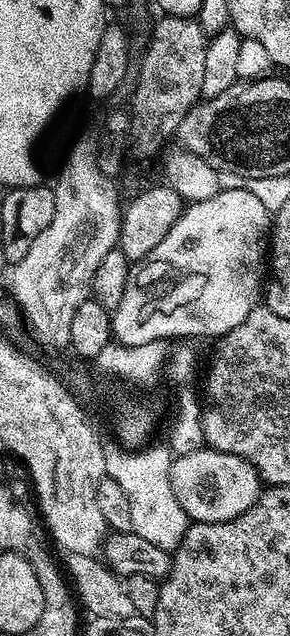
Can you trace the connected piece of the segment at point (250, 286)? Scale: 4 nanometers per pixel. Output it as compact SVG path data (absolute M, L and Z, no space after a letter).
M221 189L215 196L204 202L196 202L183 207L182 215L174 223L172 230L168 230L168 234L164 234L164 238L160 238L160 246L156 246L156 250L152 250L152 254L148 254L145 260L135 263L131 267L128 274L128 286L124 286L124 298L120 298L120 306L116 306L112 310L110 330L113 339L119 345L130 348L156 340L174 342L177 336L211 336L211 338L217 338L228 334L228 330L236 330L236 326L240 326L240 322L244 322L244 318L248 318L248 314L252 314L252 310L259 307L260 293L264 288L264 257L268 252L268 233L271 228L271 213L266 211L263 203L260 202L259 198L256 198L255 194L244 189Z

